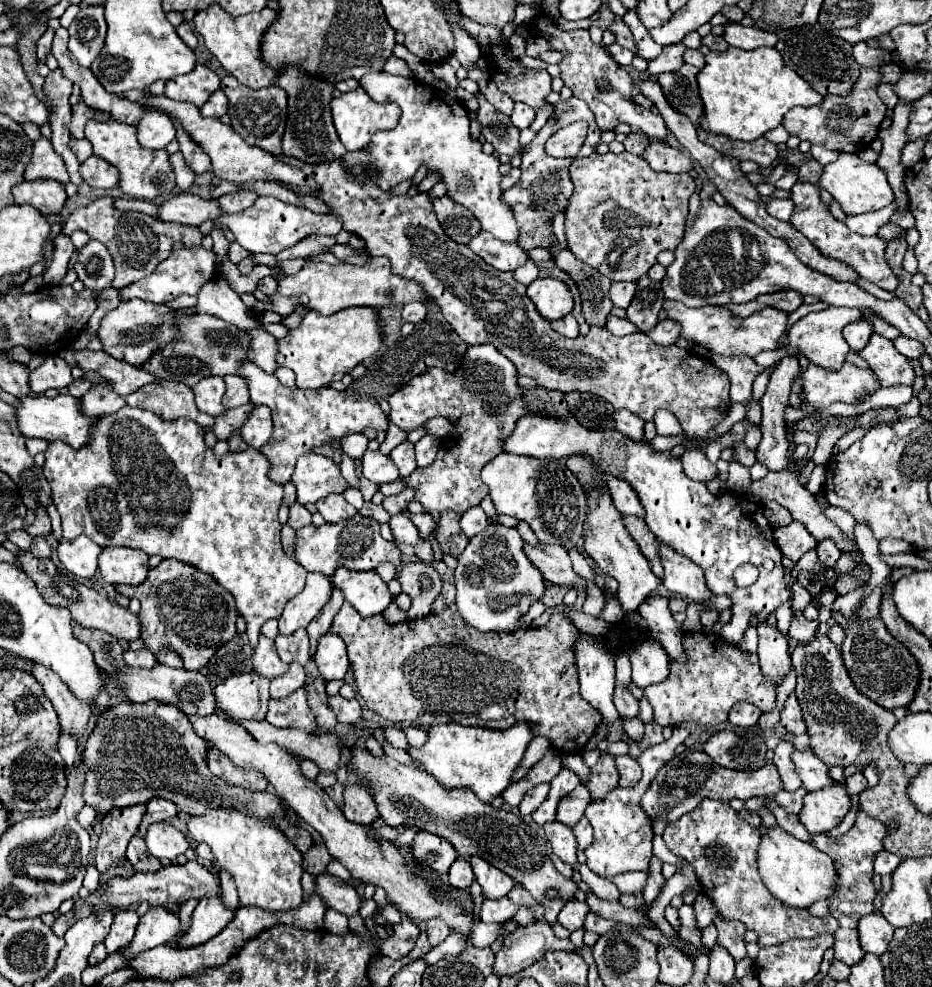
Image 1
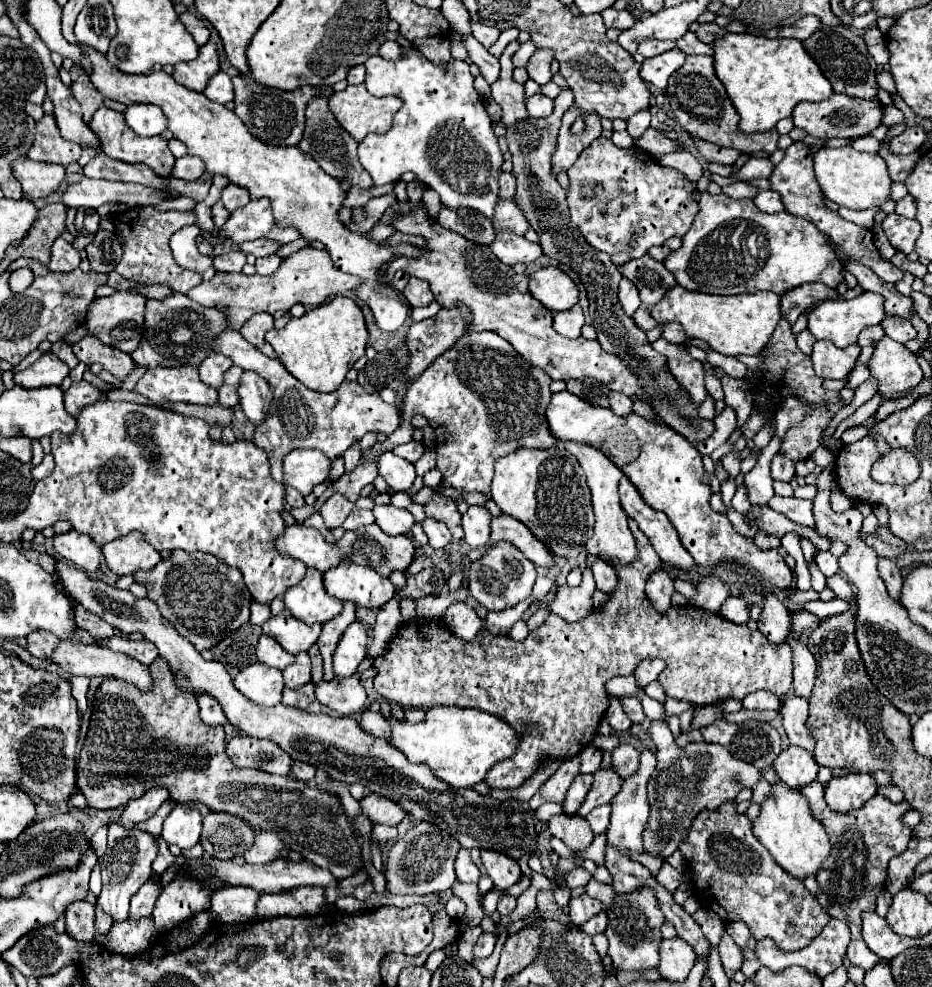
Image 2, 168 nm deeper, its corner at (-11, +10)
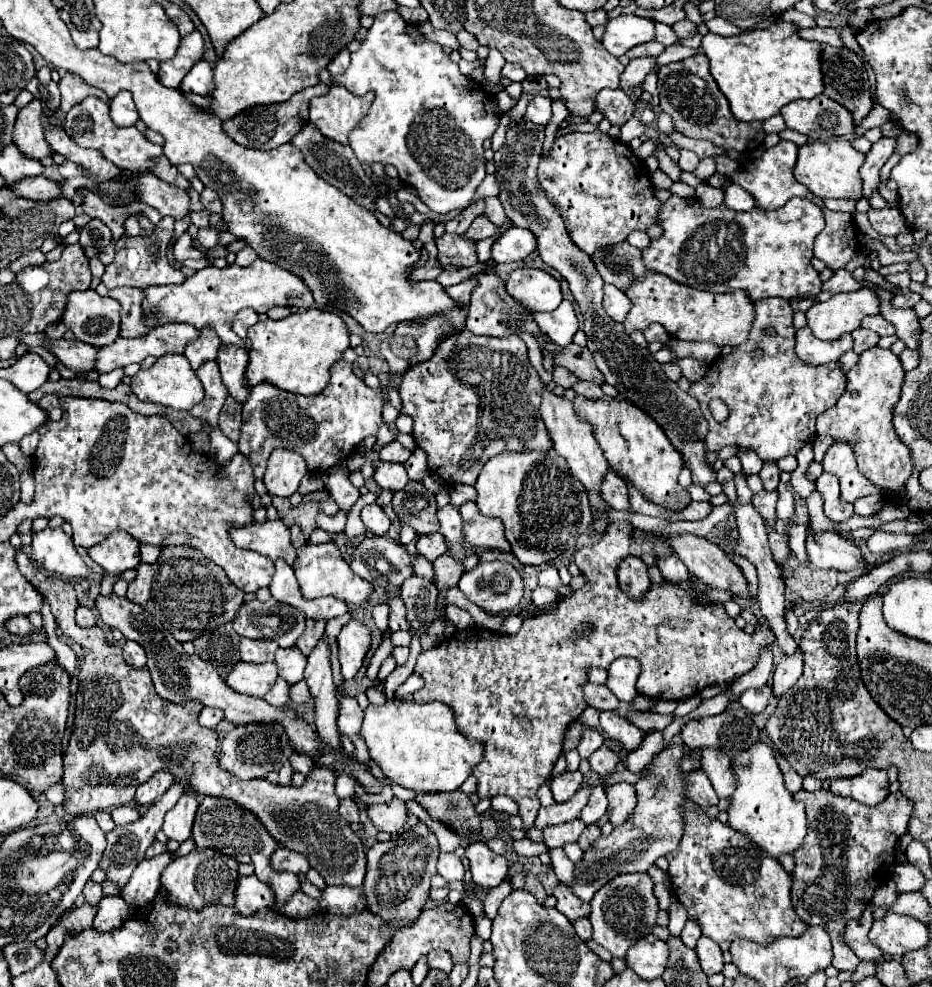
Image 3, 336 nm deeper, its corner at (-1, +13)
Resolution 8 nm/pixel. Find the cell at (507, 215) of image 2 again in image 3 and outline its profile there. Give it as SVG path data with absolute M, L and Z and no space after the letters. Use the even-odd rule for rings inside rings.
M484 215L476 217L472 221L472 225L464 231L464 237L472 239L472 241L480 241L480 239L486 239L486 237L492 237L498 233L498 227L494 223L490 223Z

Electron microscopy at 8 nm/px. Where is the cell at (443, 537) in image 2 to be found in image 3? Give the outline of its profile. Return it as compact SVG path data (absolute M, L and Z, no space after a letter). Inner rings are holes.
M430 533L426 537L418 537L418 553L424 555L428 561L434 561L436 557L444 555L448 551L448 543L440 533Z

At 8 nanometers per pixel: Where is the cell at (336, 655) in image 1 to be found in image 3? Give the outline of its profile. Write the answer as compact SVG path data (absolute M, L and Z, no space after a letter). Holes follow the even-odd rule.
M350 621L338 635L340 649L340 665L344 679L352 679L364 663L364 657L370 649L372 633L360 621Z

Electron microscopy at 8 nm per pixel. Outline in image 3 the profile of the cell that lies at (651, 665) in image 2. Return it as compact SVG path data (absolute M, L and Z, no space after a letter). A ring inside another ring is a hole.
M620 657L616 659L608 669L606 687L616 695L618 701L632 701L636 693L636 679L640 673L638 661L632 657Z

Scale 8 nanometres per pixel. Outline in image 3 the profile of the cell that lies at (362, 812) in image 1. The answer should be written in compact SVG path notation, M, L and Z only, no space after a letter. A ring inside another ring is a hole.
M396 799L384 805L370 805L366 809L370 821L374 823L374 827L378 831L386 831L386 833L402 833L406 819L408 819L408 811L406 811L406 803Z

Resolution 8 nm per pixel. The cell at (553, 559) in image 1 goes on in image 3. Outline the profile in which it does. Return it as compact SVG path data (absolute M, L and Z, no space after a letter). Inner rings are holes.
M474 501L462 503L458 511L462 517L462 535L466 543L480 549L498 549L504 553L510 551L510 545L506 545L502 537L502 521L482 517Z

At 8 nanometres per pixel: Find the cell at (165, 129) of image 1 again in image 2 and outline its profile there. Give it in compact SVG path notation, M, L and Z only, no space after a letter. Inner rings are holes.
M132 104L124 116L128 126L140 136L158 136L168 128L166 114L154 104Z

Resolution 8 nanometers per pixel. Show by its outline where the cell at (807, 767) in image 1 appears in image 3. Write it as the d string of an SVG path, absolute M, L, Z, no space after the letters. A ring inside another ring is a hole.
M796 649L794 655L784 655L776 669L774 669L774 695L780 699L782 693L786 693L786 689L790 689L790 685L794 685L794 681L798 681L798 677L802 675L802 651Z

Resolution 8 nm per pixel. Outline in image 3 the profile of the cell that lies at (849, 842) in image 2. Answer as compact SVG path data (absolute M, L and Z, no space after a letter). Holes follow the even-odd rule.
M802 789L794 799L806 805L808 833L802 847L792 855L792 907L806 925L818 925L828 931L834 953L832 965L838 971L854 971L860 961L842 941L844 927L850 919L862 915L874 891L890 879L896 865L896 843L906 833L912 801L896 791L890 793L882 805L868 807L824 789L814 793Z

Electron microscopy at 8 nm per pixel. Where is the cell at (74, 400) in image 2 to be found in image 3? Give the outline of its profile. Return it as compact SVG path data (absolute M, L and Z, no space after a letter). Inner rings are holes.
M46 395L42 397L42 401L38 403L38 407L42 407L48 413L48 421L58 421L60 419L60 405L58 405L58 397L56 395Z

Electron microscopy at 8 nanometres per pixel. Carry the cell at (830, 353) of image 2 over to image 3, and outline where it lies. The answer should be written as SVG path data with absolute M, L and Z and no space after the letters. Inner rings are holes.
M808 327L796 331L796 355L806 365L824 365L838 361L848 349L852 349L852 335L848 333L834 341L822 341L814 337L814 333Z

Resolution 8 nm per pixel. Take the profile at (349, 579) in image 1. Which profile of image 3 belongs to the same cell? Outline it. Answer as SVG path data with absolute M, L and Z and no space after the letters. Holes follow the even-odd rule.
M324 543L324 545L304 545L296 551L296 561L294 561L294 573L300 583L300 591L304 599L318 599L332 595L336 599L342 599L350 605L362 605L368 601L372 593L372 585L368 581L362 581L358 575L352 573L348 561L344 561L340 555L340 549L334 543Z

